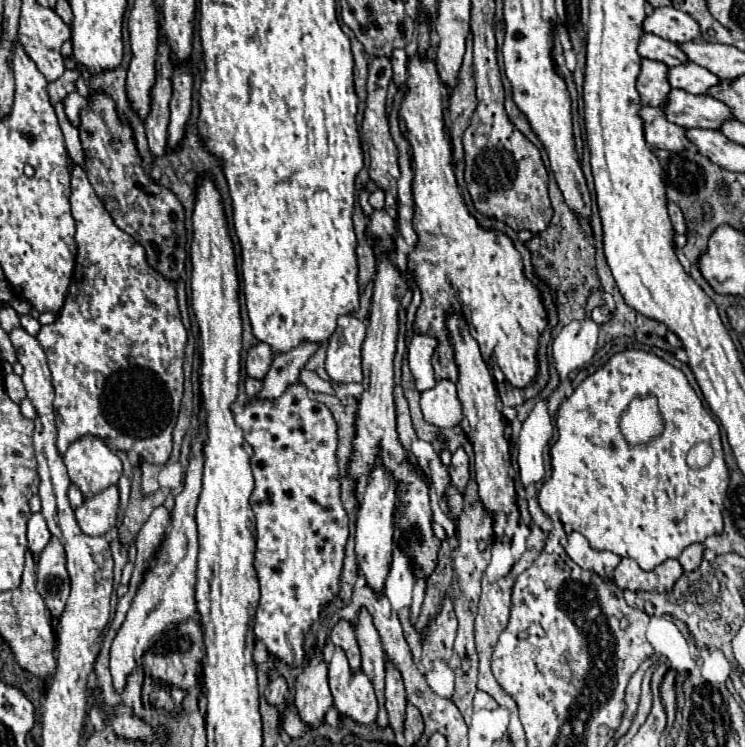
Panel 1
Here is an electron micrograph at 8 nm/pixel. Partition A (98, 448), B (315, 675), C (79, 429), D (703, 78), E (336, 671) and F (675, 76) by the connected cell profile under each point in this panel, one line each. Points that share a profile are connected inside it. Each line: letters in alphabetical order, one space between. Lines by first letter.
A
B
C
D F
E

